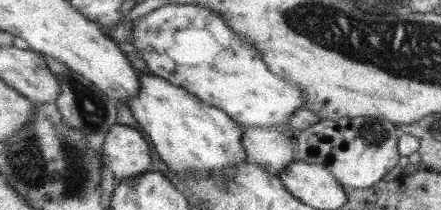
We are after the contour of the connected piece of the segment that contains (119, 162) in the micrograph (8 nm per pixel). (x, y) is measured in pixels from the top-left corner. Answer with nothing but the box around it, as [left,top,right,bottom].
[103,124,153,180]

